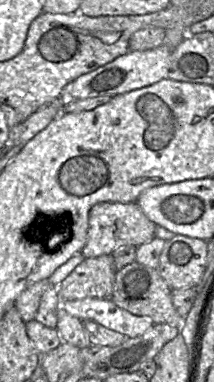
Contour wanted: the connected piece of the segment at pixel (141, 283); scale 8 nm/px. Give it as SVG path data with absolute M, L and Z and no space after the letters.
M134 261L117 270L111 299L117 306L134 315L149 316L155 324L166 323L173 327L180 327L184 317L176 311L171 292L172 289L157 269Z

